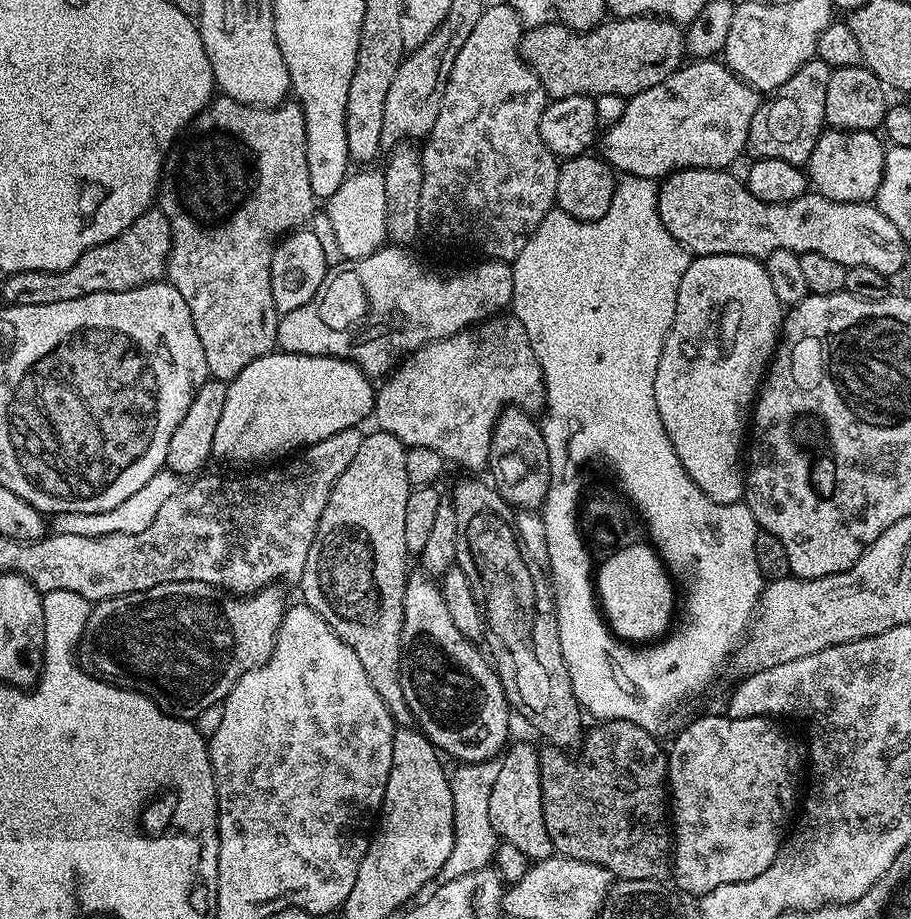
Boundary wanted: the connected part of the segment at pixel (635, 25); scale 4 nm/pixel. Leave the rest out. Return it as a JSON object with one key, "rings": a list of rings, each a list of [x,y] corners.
{"rings":[[[625,16],[605,19],[588,32],[574,32],[559,22],[529,27],[520,38],[520,57],[534,74],[538,74],[538,82],[542,82],[548,97],[561,100],[575,96],[595,98],[602,94],[618,94],[625,98],[637,96],[642,90],[650,90],[650,86],[658,86],[658,82],[670,78],[670,74],[685,63],[686,53],[681,25],[654,16]]]}

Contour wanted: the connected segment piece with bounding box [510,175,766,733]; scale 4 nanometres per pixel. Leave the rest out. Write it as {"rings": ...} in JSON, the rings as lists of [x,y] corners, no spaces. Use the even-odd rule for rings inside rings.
{"rings":[[[625,175],[625,176],[624,176],[624,177],[623,177],[623,179],[621,179],[621,180],[620,180],[620,181],[619,181],[619,183],[617,183],[617,186],[616,186],[616,189],[615,189],[615,190],[614,190],[614,202],[610,202],[610,210],[606,210],[606,214],[602,214],[602,218],[598,218],[598,219],[597,219],[597,220],[579,220],[579,219],[578,219],[578,218],[574,218],[574,217],[573,217],[573,216],[571,216],[571,215],[570,215],[570,214],[566,214],[566,213],[565,213],[565,212],[562,212],[562,211],[559,211],[559,210],[553,210],[553,211],[550,211],[550,212],[548,212],[548,213],[546,213],[546,214],[545,214],[545,216],[544,216],[544,217],[543,217],[543,218],[542,218],[542,222],[538,222],[538,226],[537,226],[537,227],[536,227],[536,229],[534,229],[534,231],[533,231],[533,232],[532,232],[532,234],[531,234],[531,236],[529,236],[529,238],[528,238],[528,241],[527,241],[527,242],[526,242],[526,246],[522,246],[522,250],[521,250],[521,251],[520,251],[520,253],[519,253],[519,254],[518,254],[518,255],[517,255],[517,256],[516,256],[516,258],[515,258],[515,260],[513,260],[513,261],[511,261],[511,266],[512,266],[512,277],[513,277],[513,278],[514,278],[514,294],[513,294],[513,295],[512,295],[512,303],[511,303],[511,305],[510,305],[510,312],[511,312],[511,315],[513,315],[513,316],[516,316],[516,317],[517,317],[517,318],[518,318],[518,322],[522,322],[522,326],[523,326],[523,327],[524,327],[524,329],[525,329],[525,330],[526,330],[526,338],[527,338],[527,339],[528,339],[528,341],[529,341],[529,342],[530,342],[530,346],[531,346],[531,347],[532,347],[532,353],[533,353],[533,354],[534,354],[534,356],[535,356],[535,358],[536,358],[536,361],[537,361],[537,362],[538,362],[538,366],[539,366],[539,367],[540,367],[540,369],[541,369],[541,370],[542,370],[542,374],[543,374],[543,375],[544,375],[544,402],[545,402],[545,405],[546,405],[546,407],[545,407],[545,408],[544,408],[544,409],[543,409],[543,412],[542,412],[542,417],[543,417],[543,416],[544,416],[544,420],[543,420],[543,419],[541,419],[541,420],[540,420],[540,421],[539,421],[539,426],[540,426],[540,429],[541,429],[541,430],[542,430],[542,434],[543,434],[543,435],[544,435],[544,441],[545,441],[545,442],[546,442],[546,450],[547,450],[547,451],[548,451],[548,453],[549,453],[549,454],[550,454],[550,490],[549,490],[549,491],[548,491],[548,493],[547,493],[547,494],[546,494],[546,498],[545,498],[545,499],[544,499],[544,503],[543,503],[543,505],[542,505],[542,515],[543,515],[543,517],[544,517],[544,525],[545,525],[545,526],[546,526],[546,540],[547,540],[547,542],[548,542],[548,559],[547,559],[547,561],[546,561],[546,567],[548,567],[548,568],[549,568],[549,570],[548,570],[548,569],[547,569],[547,571],[548,571],[548,572],[549,572],[549,573],[550,573],[550,587],[551,587],[551,589],[552,589],[552,594],[553,594],[553,597],[554,597],[554,600],[555,600],[555,605],[556,605],[556,621],[557,621],[557,622],[558,622],[558,634],[559,634],[559,635],[560,635],[560,645],[561,645],[561,646],[562,646],[562,658],[566,658],[566,666],[567,666],[567,667],[568,667],[568,669],[569,669],[569,670],[570,670],[570,682],[571,682],[571,683],[572,683],[572,685],[573,685],[573,686],[574,686],[574,694],[575,694],[575,695],[576,695],[576,697],[577,697],[577,698],[578,698],[578,702],[579,702],[579,703],[580,703],[580,706],[581,706],[581,709],[583,709],[583,711],[584,711],[584,712],[585,712],[585,713],[587,713],[587,715],[588,715],[588,716],[589,716],[589,717],[592,717],[592,716],[597,716],[597,717],[596,717],[596,718],[595,718],[595,719],[596,719],[596,720],[597,720],[597,721],[600,721],[600,722],[603,722],[603,721],[608,721],[608,720],[625,720],[625,721],[626,721],[626,722],[632,722],[632,723],[634,723],[634,724],[637,724],[637,725],[638,725],[638,726],[640,726],[640,727],[644,727],[644,728],[645,728],[645,729],[646,729],[646,730],[647,730],[647,731],[648,731],[648,732],[650,732],[650,733],[655,733],[655,732],[656,732],[656,731],[657,731],[657,729],[656,729],[656,727],[658,727],[658,726],[659,726],[659,724],[660,724],[660,723],[662,723],[662,722],[663,722],[663,720],[664,720],[664,715],[666,715],[666,714],[667,714],[667,712],[668,712],[668,711],[670,711],[670,710],[671,710],[671,708],[672,708],[672,707],[674,707],[674,706],[675,706],[675,704],[676,704],[676,703],[678,703],[678,702],[679,702],[679,700],[684,700],[684,699],[686,699],[686,698],[687,698],[687,696],[696,696],[696,695],[698,695],[698,694],[699,694],[699,692],[700,692],[700,691],[702,691],[702,690],[703,690],[703,688],[708,688],[708,687],[710,687],[710,686],[711,686],[711,684],[712,684],[712,679],[714,679],[714,678],[715,678],[715,676],[716,676],[716,675],[718,675],[718,674],[719,674],[719,672],[720,672],[720,667],[722,667],[722,666],[723,666],[723,664],[724,664],[724,663],[726,663],[726,662],[727,662],[727,660],[728,660],[728,663],[729,663],[729,660],[730,660],[730,657],[731,657],[731,656],[732,656],[732,655],[733,655],[733,653],[735,653],[735,651],[736,651],[736,649],[737,649],[737,647],[738,647],[738,645],[739,645],[739,643],[740,643],[740,641],[741,641],[741,640],[743,640],[743,639],[744,639],[744,637],[745,637],[745,635],[746,635],[746,633],[747,633],[747,631],[748,631],[748,629],[749,629],[749,627],[750,627],[750,625],[751,625],[751,623],[752,623],[752,621],[753,621],[753,619],[754,619],[754,617],[755,617],[755,615],[756,615],[756,613],[757,613],[757,611],[758,611],[758,605],[759,605],[759,602],[760,602],[760,593],[761,593],[761,592],[763,592],[763,591],[764,591],[764,585],[765,585],[765,583],[766,583],[766,581],[765,581],[765,578],[764,578],[764,576],[763,576],[763,574],[761,574],[761,573],[760,573],[760,571],[759,571],[759,570],[758,570],[758,562],[757,562],[757,561],[756,561],[756,559],[755,559],[755,558],[754,558],[754,542],[755,542],[755,541],[756,541],[756,534],[757,534],[757,531],[758,531],[758,525],[757,525],[757,523],[756,523],[756,519],[755,519],[755,518],[754,518],[754,514],[750,514],[750,510],[749,510],[749,509],[748,509],[748,506],[747,506],[747,504],[745,504],[745,503],[743,503],[743,502],[741,502],[741,503],[739,503],[739,504],[719,504],[719,503],[718,503],[718,502],[714,502],[714,501],[713,501],[713,500],[711,500],[711,499],[710,499],[710,498],[706,498],[706,494],[702,494],[702,490],[698,490],[698,486],[697,486],[697,485],[696,485],[696,483],[695,483],[695,482],[693,482],[693,480],[692,480],[692,479],[691,479],[691,478],[689,478],[689,477],[688,477],[688,475],[687,475],[687,474],[686,474],[686,470],[685,470],[685,469],[684,469],[684,467],[683,467],[683,466],[682,466],[682,462],[678,462],[678,454],[674,454],[674,446],[673,446],[673,445],[672,445],[672,443],[671,443],[671,442],[670,442],[670,438],[669,438],[669,437],[668,437],[668,435],[667,435],[667,434],[666,434],[666,430],[665,430],[665,429],[664,429],[664,427],[663,427],[663,426],[662,426],[662,418],[658,418],[658,406],[657,406],[657,405],[656,405],[656,403],[655,403],[655,402],[654,402],[654,374],[658,374],[658,358],[662,358],[662,346],[663,346],[663,345],[664,345],[664,343],[665,343],[665,342],[666,342],[666,338],[667,338],[667,337],[668,337],[668,331],[669,331],[669,330],[670,330],[670,326],[671,326],[671,325],[672,325],[672,319],[673,319],[673,318],[674,318],[674,310],[675,310],[675,309],[676,309],[676,303],[677,303],[677,302],[678,302],[678,282],[682,282],[682,274],[686,274],[686,270],[687,270],[687,269],[688,269],[688,261],[689,261],[689,259],[690,259],[690,253],[689,253],[689,251],[688,251],[688,249],[687,249],[687,248],[684,248],[684,247],[683,247],[683,246],[682,246],[682,245],[680,245],[680,244],[679,244],[679,242],[677,242],[677,240],[675,240],[675,238],[673,238],[673,237],[672,237],[672,236],[671,236],[671,234],[669,234],[669,233],[668,233],[668,231],[667,231],[667,230],[666,230],[666,226],[665,226],[665,225],[664,225],[664,223],[662,223],[662,221],[661,221],[661,220],[660,220],[660,211],[659,211],[659,210],[658,210],[658,198],[659,198],[659,197],[660,197],[660,194],[659,194],[659,191],[658,191],[658,184],[657,184],[657,181],[656,181],[656,180],[648,180],[648,179],[647,179],[647,178],[645,178],[645,177],[644,177],[644,176],[629,176],[629,175]],[[588,487],[592,487],[592,488],[600,488],[600,487],[604,487],[604,488],[621,488],[621,490],[622,490],[622,491],[624,491],[624,492],[592,492],[592,493],[591,493],[591,495],[590,495],[590,493],[588,493]],[[588,504],[600,504],[600,508],[596,508],[596,512],[592,512],[592,516],[591,516],[591,517],[590,517],[590,518],[586,518],[586,510],[587,510],[587,509],[588,509]],[[636,516],[637,516],[637,518],[638,518],[638,519],[640,519],[640,524],[641,524],[641,526],[642,526],[642,527],[644,527],[644,528],[645,528],[645,530],[646,530],[646,531],[648,531],[648,532],[664,532],[664,540],[665,540],[665,544],[664,544],[664,560],[663,560],[663,558],[662,558],[662,557],[660,557],[660,556],[659,556],[659,554],[658,554],[658,553],[656,553],[656,548],[655,548],[655,546],[654,546],[654,545],[652,545],[652,544],[651,544],[651,542],[650,542],[650,541],[648,541],[648,540],[647,540],[647,538],[646,538],[646,537],[644,537],[644,532],[643,532],[643,530],[642,530],[642,529],[640,529],[640,524],[639,524],[639,522],[638,522],[638,521],[636,521]],[[591,535],[592,535],[592,536],[593,536],[593,538],[594,538],[594,539],[596,539],[596,540],[616,540],[616,544],[604,544],[604,545],[602,545],[602,546],[601,546],[601,548],[600,548],[600,561],[598,561],[598,562],[597,562],[597,564],[596,564],[596,568],[595,568],[595,566],[594,566],[594,565],[592,565],[592,563],[594,563],[594,562],[595,562],[595,560],[596,560],[596,556],[595,556],[595,554],[594,554],[594,553],[592,553],[592,536],[591,536]],[[679,564],[681,564],[681,566],[682,566],[682,567],[684,567],[684,568],[688,568],[688,593],[686,593],[686,594],[685,594],[685,596],[684,596],[684,609],[682,609],[682,610],[681,610],[681,612],[676,612],[676,613],[674,613],[674,614],[673,614],[673,616],[672,616],[672,611],[674,611],[674,610],[675,610],[675,608],[676,608],[676,588],[675,588],[675,586],[674,586],[674,585],[672,585],[672,580],[671,580],[671,578],[670,578],[670,577],[668,577],[668,568],[676,568],[676,567],[678,567],[678,566],[679,566]]]}

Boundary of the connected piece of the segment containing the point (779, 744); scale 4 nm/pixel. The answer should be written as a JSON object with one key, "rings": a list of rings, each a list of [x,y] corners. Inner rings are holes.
{"rings":[[[700,716],[690,721],[677,734],[672,748],[667,749],[670,820],[674,825],[674,874],[676,872],[677,882],[686,891],[693,892],[693,897],[702,897],[714,890],[714,886],[726,886],[726,882],[758,878],[758,874],[774,862],[782,834],[787,833],[793,823],[798,808],[796,775],[800,772],[802,752],[776,724],[779,723],[775,719],[766,716]]]}

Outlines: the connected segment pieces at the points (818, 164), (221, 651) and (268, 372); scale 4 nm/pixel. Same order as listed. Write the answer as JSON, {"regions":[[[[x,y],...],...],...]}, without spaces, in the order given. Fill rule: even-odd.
{"regions":[[[[828,128],[814,142],[814,154],[810,154],[806,165],[811,187],[834,202],[875,201],[878,186],[882,186],[885,147],[885,141],[875,131],[840,132],[837,128]]],[[[179,580],[99,601],[80,639],[80,666],[107,684],[117,684],[120,688],[131,688],[133,692],[149,696],[167,716],[195,721],[206,706],[226,699],[242,674],[262,666],[270,658],[286,611],[284,592],[280,588],[283,587],[269,586],[261,592],[240,595],[206,582]]],[[[273,350],[250,362],[250,366],[246,366],[246,370],[228,384],[226,406],[222,406],[222,418],[218,418],[218,430],[214,434],[213,457],[228,464],[260,466],[287,457],[307,445],[322,442],[330,438],[330,434],[338,434],[338,430],[363,425],[363,420],[373,415],[376,406],[376,392],[372,384],[370,377],[350,360]]]]}

